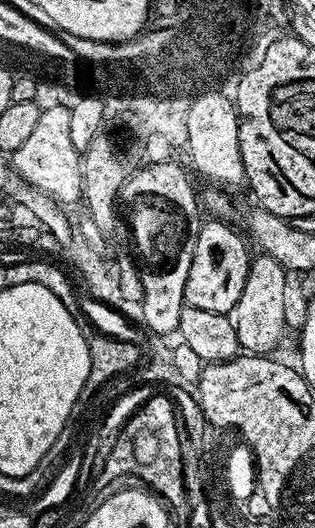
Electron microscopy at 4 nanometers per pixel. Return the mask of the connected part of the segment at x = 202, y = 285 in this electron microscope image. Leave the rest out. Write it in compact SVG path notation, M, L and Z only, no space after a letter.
M208 218L195 229L197 245L190 264L190 274L186 274L184 303L201 310L231 313L232 308L242 298L242 286L246 286L250 251L244 240L223 219Z

